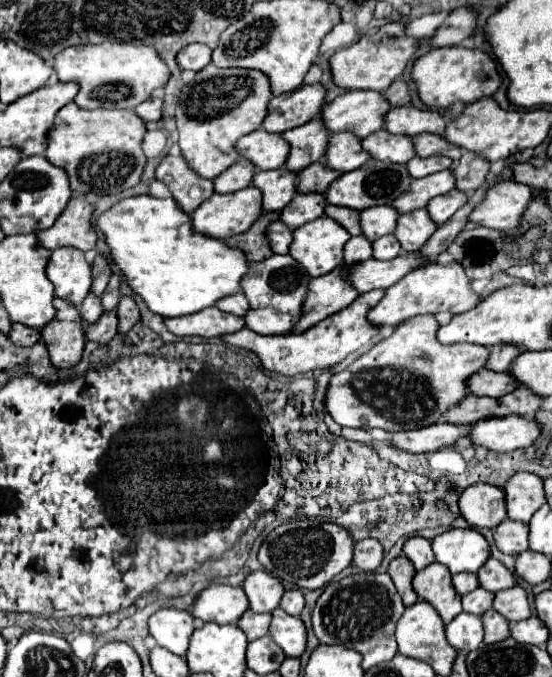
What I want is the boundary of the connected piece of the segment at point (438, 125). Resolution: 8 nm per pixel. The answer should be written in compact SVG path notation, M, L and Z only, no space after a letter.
M393 107L389 115L385 115L385 131L393 135L415 137L419 133L445 133L445 121L437 111L417 109L417 107Z

